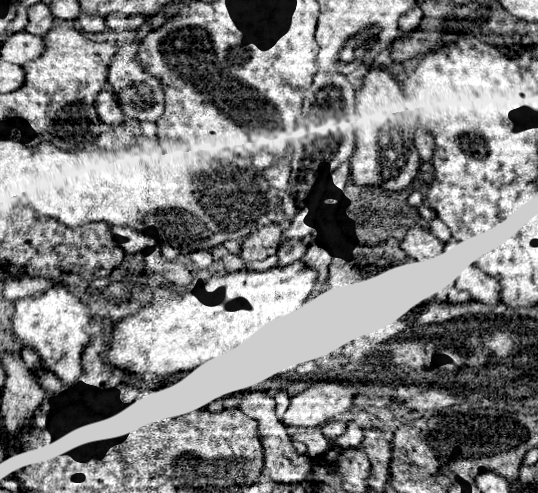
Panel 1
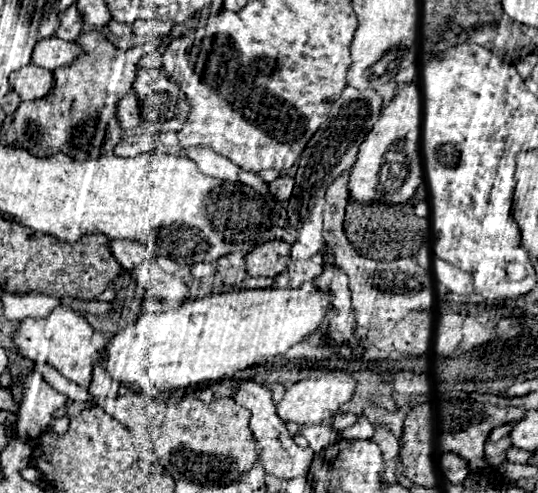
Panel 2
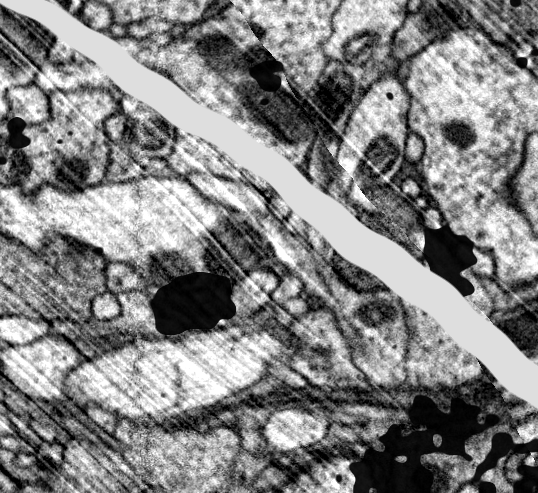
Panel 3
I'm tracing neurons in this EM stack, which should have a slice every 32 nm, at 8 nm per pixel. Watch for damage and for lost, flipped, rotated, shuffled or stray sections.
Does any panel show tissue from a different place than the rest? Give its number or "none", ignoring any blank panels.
none

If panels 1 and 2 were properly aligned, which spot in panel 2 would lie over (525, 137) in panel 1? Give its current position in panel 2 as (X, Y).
(503, 148)

